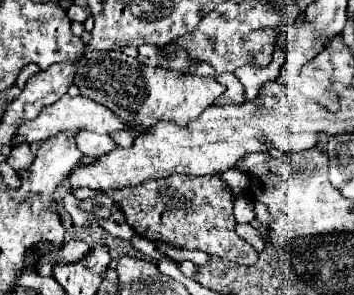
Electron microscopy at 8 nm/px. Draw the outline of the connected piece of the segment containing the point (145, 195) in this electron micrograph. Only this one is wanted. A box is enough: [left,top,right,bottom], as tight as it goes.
[106,175,258,265]

